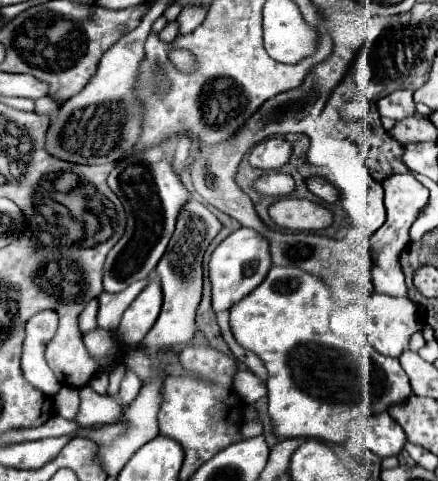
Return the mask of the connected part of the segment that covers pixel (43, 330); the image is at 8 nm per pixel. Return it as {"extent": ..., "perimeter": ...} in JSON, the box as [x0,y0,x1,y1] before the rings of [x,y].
{"extent":[20,311,60,395],"perimeter":[[[40,311],[26,321],[26,339],[22,347],[20,367],[24,379],[36,389],[56,395],[60,385],[52,375],[52,369],[44,361],[44,349],[58,327],[58,315],[54,311]]]}

